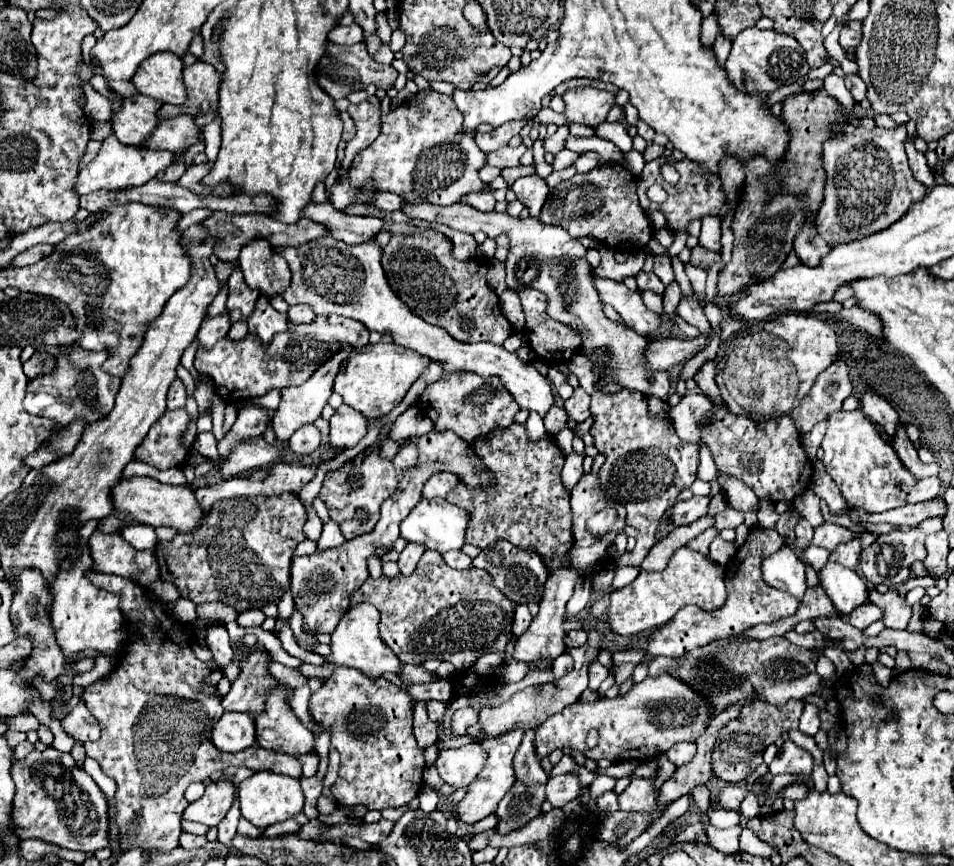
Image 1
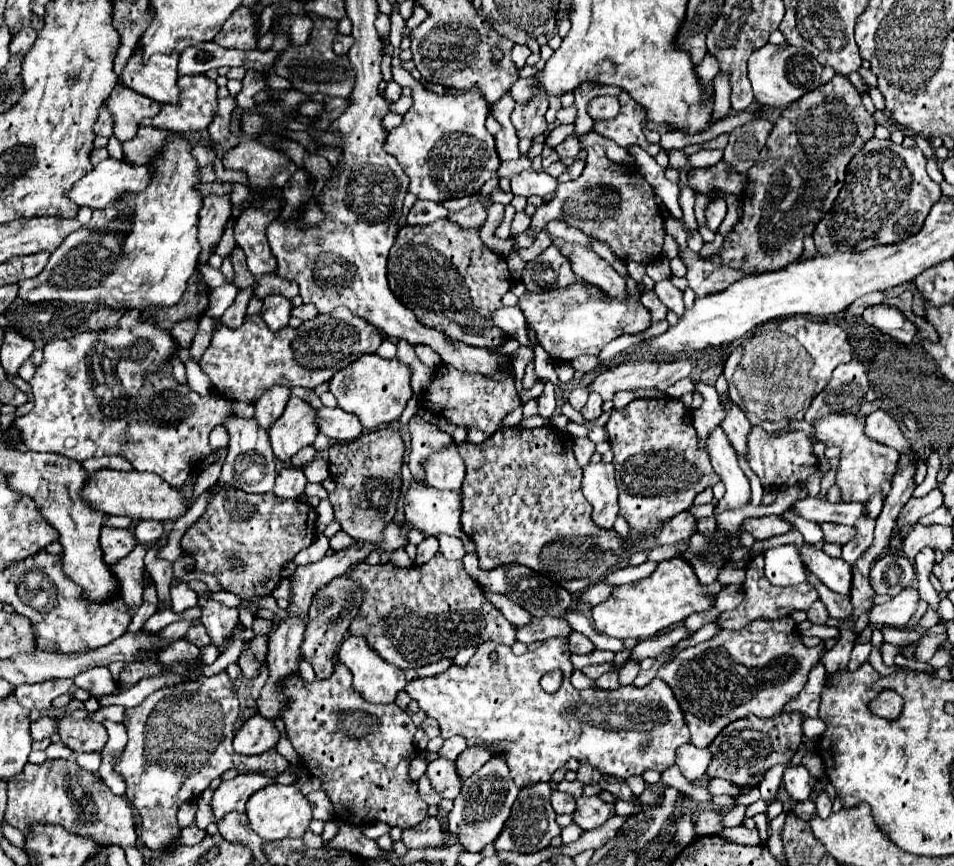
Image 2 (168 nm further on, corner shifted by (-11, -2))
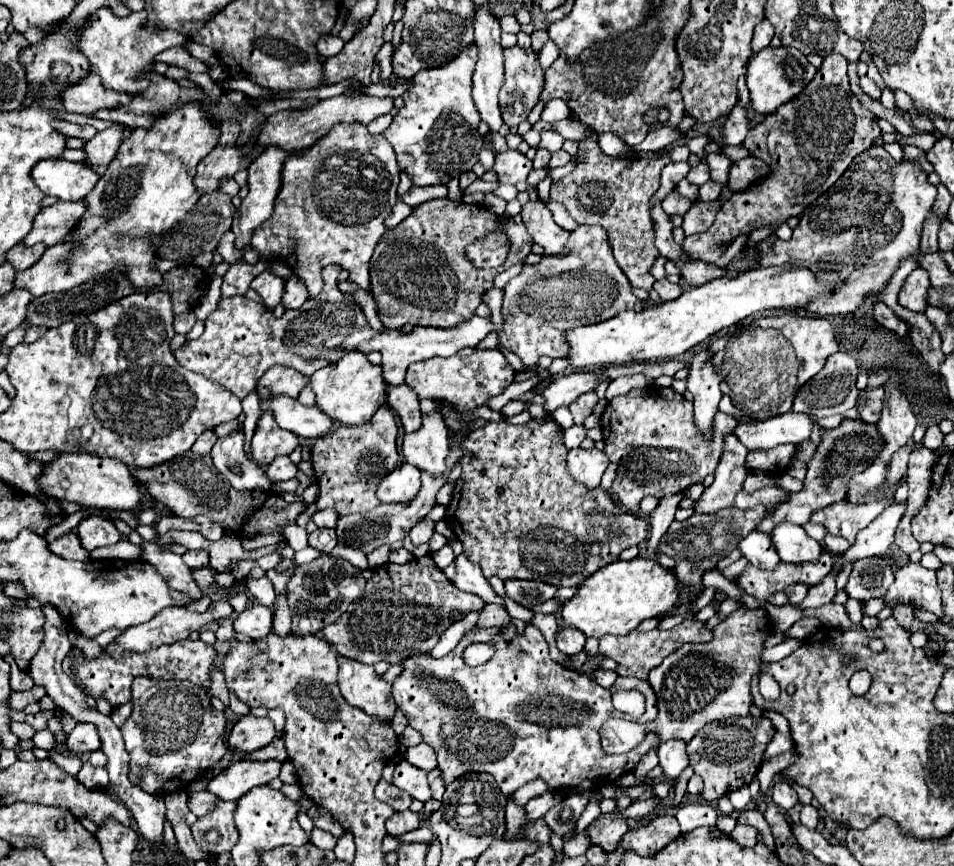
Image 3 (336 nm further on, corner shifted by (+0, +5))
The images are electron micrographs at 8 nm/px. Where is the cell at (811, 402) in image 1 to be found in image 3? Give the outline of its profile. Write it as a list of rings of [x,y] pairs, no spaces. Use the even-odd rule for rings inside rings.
[[[836,352],[826,360],[826,366],[812,378],[812,382],[808,380],[806,386],[800,388],[800,392],[794,398],[794,412],[806,412],[812,414],[816,418],[824,418],[824,416],[832,416],[832,414],[844,414],[846,410],[854,408],[856,398],[858,398],[858,390],[856,390],[856,374],[858,374],[858,366],[856,360],[852,356],[848,356],[846,352]]]

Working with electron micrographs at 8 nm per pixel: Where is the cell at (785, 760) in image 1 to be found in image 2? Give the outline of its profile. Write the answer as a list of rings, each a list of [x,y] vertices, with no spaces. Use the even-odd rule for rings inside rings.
[[[799,765],[799,767],[789,767],[783,773],[783,785],[785,785],[785,791],[791,795],[791,799],[801,803],[809,799],[815,779],[809,775],[809,771],[803,765]]]

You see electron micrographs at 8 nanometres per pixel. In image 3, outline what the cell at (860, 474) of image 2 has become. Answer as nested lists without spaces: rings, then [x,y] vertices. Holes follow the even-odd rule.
[[[786,412],[756,424],[738,424],[736,436],[748,450],[768,450],[778,444],[802,444],[810,438],[816,420],[810,414]]]

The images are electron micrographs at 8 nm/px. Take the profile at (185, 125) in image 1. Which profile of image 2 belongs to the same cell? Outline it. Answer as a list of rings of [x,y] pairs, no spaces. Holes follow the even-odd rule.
[[[139,127],[139,133],[135,135],[135,139],[121,143],[123,159],[131,161],[131,165],[149,163],[159,153],[167,135],[169,133],[153,129],[153,127]]]

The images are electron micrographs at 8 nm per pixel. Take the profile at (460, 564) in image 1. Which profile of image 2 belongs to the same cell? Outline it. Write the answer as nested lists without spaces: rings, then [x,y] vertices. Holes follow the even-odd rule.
[[[439,535],[439,551],[443,557],[447,559],[463,559],[465,557],[465,549],[463,549],[463,543],[461,539],[457,537],[449,537],[449,535]]]

